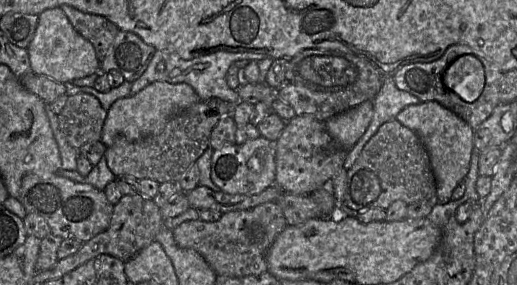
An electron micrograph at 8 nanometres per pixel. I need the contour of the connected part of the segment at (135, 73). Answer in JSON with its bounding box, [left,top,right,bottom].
[100,30,155,83]

